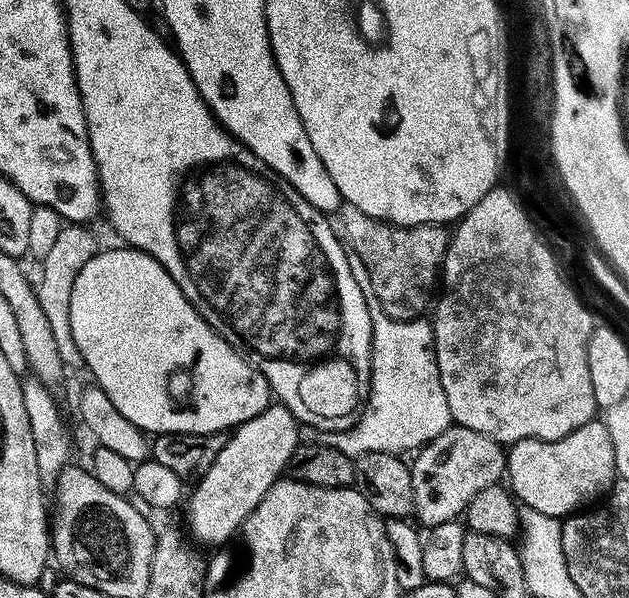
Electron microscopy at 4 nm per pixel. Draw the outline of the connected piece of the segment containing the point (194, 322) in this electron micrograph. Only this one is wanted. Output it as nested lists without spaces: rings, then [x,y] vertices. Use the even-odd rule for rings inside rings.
[[[129,245],[118,246],[122,247],[116,248],[115,251],[99,250],[98,255],[92,257],[92,261],[88,261],[88,265],[84,265],[84,269],[80,269],[80,273],[76,277],[76,285],[72,286],[71,325],[73,340],[76,341],[76,347],[80,349],[86,362],[85,370],[94,374],[93,382],[102,387],[104,393],[108,393],[112,405],[116,405],[119,413],[128,417],[128,421],[132,421],[132,425],[136,425],[147,433],[160,435],[164,433],[204,433],[207,435],[217,431],[230,431],[244,421],[256,417],[265,407],[271,406],[272,392],[269,381],[235,347],[228,345],[228,341],[224,341],[224,337],[220,337],[220,333],[216,333],[216,329],[212,329],[212,325],[208,325],[208,321],[204,321],[204,317],[200,317],[200,313],[192,305],[192,301],[188,301],[188,297],[184,297],[180,285],[176,285],[176,281],[172,281],[172,277],[164,269],[164,265],[160,265],[160,261],[156,261],[148,253]]]

